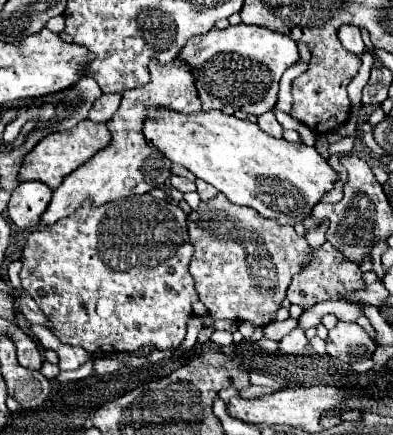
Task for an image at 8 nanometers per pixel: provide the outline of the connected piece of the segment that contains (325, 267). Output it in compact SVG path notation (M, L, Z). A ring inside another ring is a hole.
M325 243L321 249L313 251L313 261L299 275L293 277L293 281L291 281L289 289L287 289L287 299L293 305L301 305L301 307L309 309L315 303L337 299L337 295L341 295L345 291L355 291L355 289L365 287L363 281L361 281L361 275L363 273L361 273L357 263L351 263L339 251L335 251L329 243Z

